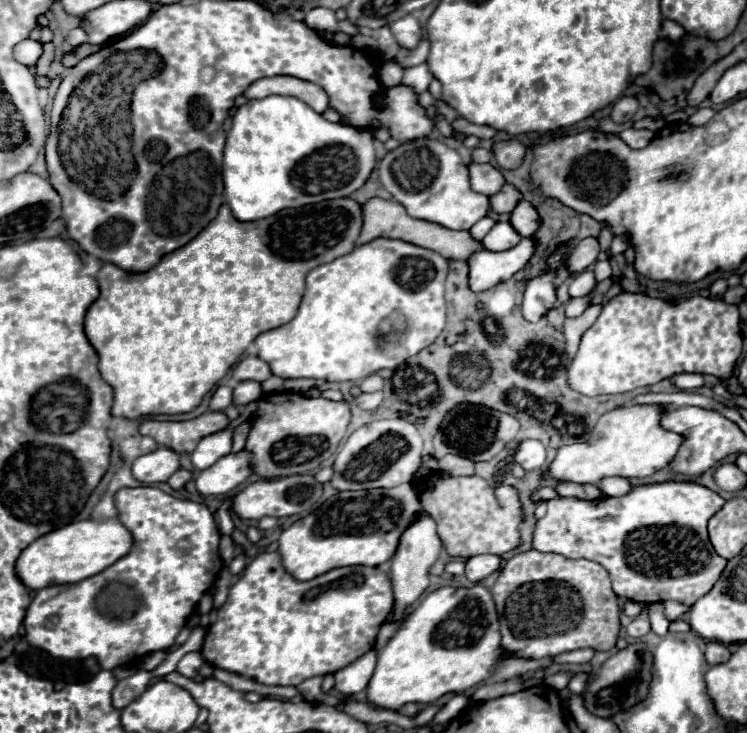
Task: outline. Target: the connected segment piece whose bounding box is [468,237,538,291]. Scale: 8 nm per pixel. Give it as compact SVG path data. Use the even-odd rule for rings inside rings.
M524 237L516 247L494 253L494 251L480 251L468 259L470 267L470 289L484 291L502 281L508 281L516 271L524 269L524 265L534 255L538 241L534 237Z

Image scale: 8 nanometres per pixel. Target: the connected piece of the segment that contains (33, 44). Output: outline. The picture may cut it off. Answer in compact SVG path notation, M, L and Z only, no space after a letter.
M26 39L22 41L20 45L16 45L14 49L14 59L26 67L30 65L36 65L36 61L40 59L42 55L42 43L38 41L32 41L32 39Z

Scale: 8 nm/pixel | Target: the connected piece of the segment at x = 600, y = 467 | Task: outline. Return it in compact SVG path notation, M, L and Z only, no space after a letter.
M624 405L602 415L598 427L592 431L592 439L560 447L554 461L546 467L544 477L596 485L604 477L648 477L664 469L680 447L680 435L660 429L660 409L656 405Z

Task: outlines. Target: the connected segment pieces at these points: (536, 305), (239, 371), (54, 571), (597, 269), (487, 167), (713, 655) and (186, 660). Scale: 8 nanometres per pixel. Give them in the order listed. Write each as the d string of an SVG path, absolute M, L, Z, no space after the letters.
M554 271L528 281L522 301L522 315L526 321L538 321L552 309L556 301L556 289L552 285L552 279Z
M244 357L232 371L232 377L236 381L266 381L268 377L272 377L272 371L268 369L268 363L260 361L258 357Z
M92 519L76 521L64 525L52 533L38 537L32 545L28 545L20 557L16 559L16 575L24 583L26 589L40 591L48 585L64 585L64 583L78 583L84 581L108 565L124 557L132 547L132 535L118 519L108 523L96 523Z
M596 261L594 263L594 275L596 275L596 281L602 281L602 279L608 279L612 277L612 267L608 261Z
M472 163L470 167L470 183L472 183L472 189L478 191L478 193L484 193L486 197L492 197L496 195L502 185L506 183L504 175L500 173L500 169L492 167L490 163Z
M710 641L708 647L706 647L706 661L710 665L718 665L718 663L724 663L728 661L730 657L730 649L722 643L716 643L716 641Z
M192 651L192 653L186 653L186 655L180 659L176 671L178 671L180 675L184 675L184 677L196 677L202 663L204 663L204 659L200 657L200 653L198 653L198 651Z

